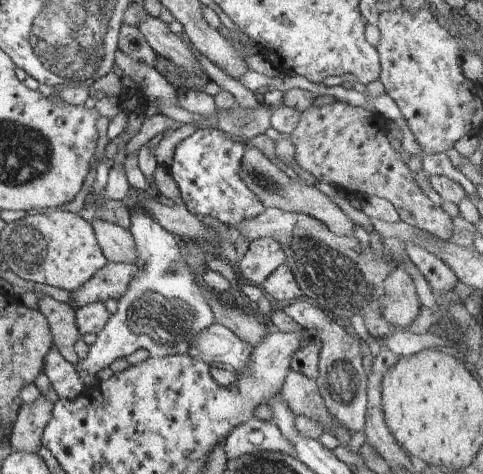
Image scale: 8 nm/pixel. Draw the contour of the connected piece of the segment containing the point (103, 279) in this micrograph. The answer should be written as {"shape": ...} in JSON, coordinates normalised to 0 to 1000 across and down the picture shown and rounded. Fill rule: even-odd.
{"shape":[[[224,553],[182,595],[147,616],[151,643],[145,646],[161,654],[180,641],[217,641],[228,629],[246,635],[290,572],[277,557]]]}

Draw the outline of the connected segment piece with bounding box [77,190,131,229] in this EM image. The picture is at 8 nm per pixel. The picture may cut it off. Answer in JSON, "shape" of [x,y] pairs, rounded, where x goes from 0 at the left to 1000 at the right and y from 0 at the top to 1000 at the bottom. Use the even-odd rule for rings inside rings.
{"shape":[[[217,401],[207,407],[186,407],[176,418],[174,437],[159,447],[174,464],[213,464],[267,483],[271,475],[269,439],[261,422],[222,420]]]}

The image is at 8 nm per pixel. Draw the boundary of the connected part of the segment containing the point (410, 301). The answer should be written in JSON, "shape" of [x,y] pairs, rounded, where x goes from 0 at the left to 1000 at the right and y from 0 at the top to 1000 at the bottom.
{"shape":[[[820,561],[793,595],[791,667],[816,692],[845,692],[870,662],[872,639],[857,595],[834,563]]]}

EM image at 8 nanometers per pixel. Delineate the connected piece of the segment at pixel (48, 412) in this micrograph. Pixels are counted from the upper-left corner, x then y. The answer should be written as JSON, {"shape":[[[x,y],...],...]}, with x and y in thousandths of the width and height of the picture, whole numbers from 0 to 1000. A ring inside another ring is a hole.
{"shape":[[[91,833],[66,850],[48,850],[19,924],[25,956],[77,956],[87,945],[89,911],[108,886],[110,857]]]}

